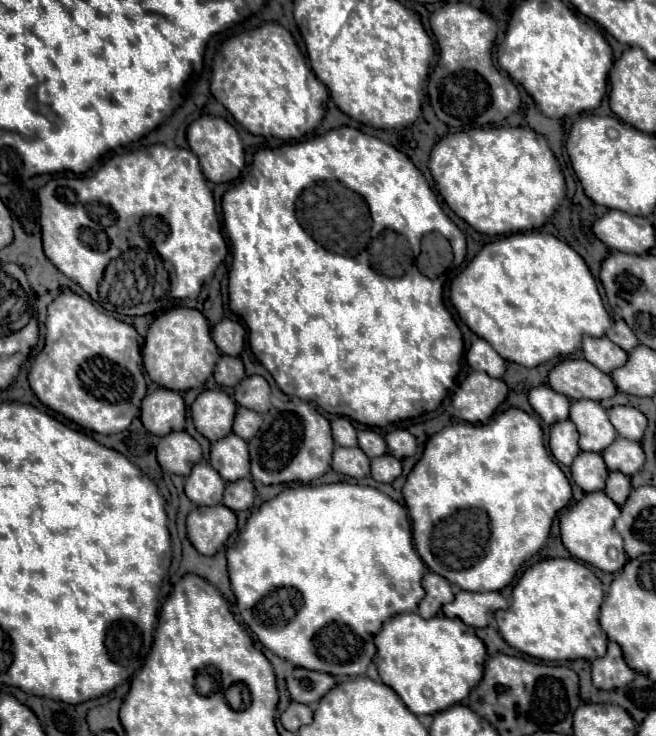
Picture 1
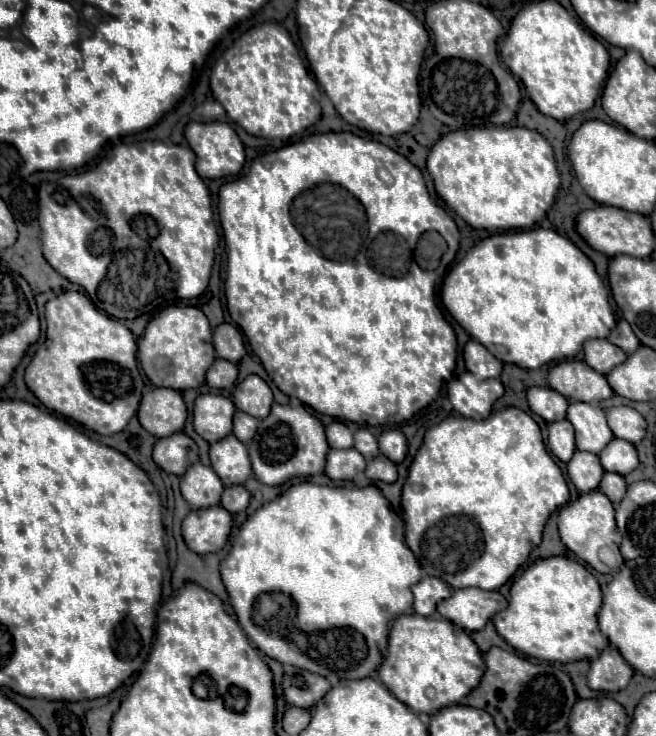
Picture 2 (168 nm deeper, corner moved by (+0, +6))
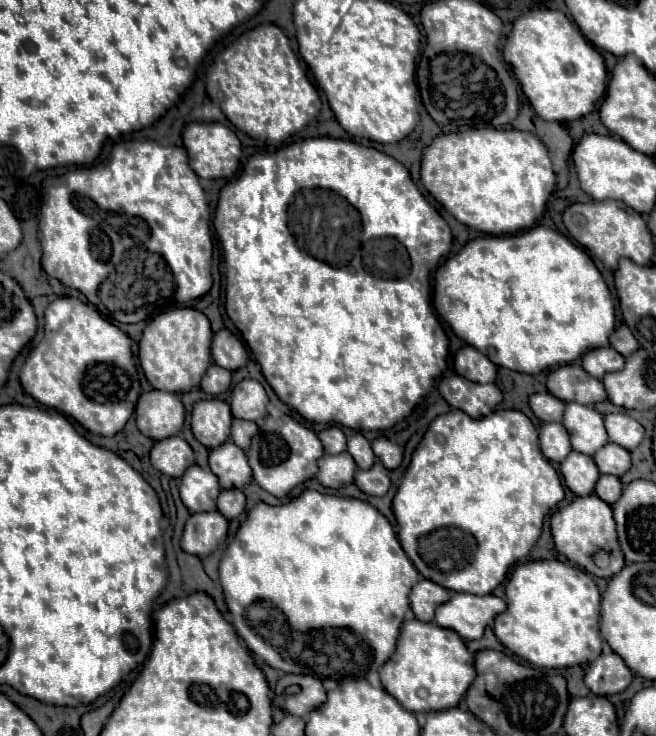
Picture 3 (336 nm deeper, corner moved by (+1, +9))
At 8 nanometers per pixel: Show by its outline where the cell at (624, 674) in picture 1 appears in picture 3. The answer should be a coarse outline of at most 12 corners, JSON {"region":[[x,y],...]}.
{"region":[[616,653],[588,665],[594,695],[626,691],[634,673]]}

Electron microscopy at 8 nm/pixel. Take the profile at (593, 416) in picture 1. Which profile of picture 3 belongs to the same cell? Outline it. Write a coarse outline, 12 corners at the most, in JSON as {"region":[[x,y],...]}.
{"region":[[566,403],[572,449],[594,455],[608,443],[602,415]]}

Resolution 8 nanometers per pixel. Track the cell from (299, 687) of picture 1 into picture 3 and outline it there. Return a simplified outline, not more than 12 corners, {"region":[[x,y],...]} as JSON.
{"region":[[282,675],[274,705],[304,717],[326,701],[310,675]]}

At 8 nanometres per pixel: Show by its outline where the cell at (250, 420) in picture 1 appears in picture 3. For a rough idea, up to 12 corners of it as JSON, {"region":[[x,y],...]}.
{"region":[[244,419],[232,421],[230,439],[248,449],[250,439],[258,431],[256,423]]}

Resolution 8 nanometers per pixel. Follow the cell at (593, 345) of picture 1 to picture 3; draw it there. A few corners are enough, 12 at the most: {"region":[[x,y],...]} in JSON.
{"region":[[612,347],[588,351],[582,367],[596,379],[620,371],[624,357]]}

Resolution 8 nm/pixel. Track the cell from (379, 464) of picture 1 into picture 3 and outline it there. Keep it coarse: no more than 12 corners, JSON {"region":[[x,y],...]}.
{"region":[[382,463],[356,471],[356,487],[372,497],[390,489],[390,475]]}

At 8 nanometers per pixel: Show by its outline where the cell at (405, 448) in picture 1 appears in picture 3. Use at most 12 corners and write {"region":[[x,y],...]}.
{"region":[[378,437],[372,443],[374,455],[386,469],[402,463],[402,449]]}

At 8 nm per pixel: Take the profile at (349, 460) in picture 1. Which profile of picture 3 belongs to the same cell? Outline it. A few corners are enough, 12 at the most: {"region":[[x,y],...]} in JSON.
{"region":[[346,451],[324,455],[316,479],[340,489],[352,483],[356,463]]}

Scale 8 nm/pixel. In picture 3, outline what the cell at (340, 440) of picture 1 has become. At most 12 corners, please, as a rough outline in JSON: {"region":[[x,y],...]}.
{"region":[[338,427],[320,431],[318,437],[328,455],[346,449],[346,437]]}

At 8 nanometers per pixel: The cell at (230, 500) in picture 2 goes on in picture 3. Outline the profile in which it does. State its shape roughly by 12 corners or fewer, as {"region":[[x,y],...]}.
{"region":[[240,489],[222,491],[218,511],[234,519],[244,511],[246,499]]}

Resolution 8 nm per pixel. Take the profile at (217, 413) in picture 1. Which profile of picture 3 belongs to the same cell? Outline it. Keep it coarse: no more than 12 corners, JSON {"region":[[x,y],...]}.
{"region":[[220,399],[198,401],[192,433],[208,449],[230,437],[232,413]]}

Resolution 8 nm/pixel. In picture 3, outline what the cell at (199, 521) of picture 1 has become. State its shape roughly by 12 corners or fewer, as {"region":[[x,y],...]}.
{"region":[[218,511],[190,515],[182,549],[212,555],[228,533]]}

